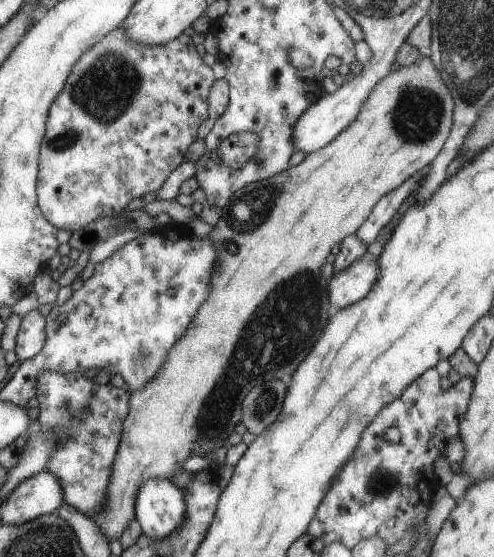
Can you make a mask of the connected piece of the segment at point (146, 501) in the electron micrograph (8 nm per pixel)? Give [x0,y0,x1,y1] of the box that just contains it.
[134,478,186,538]

